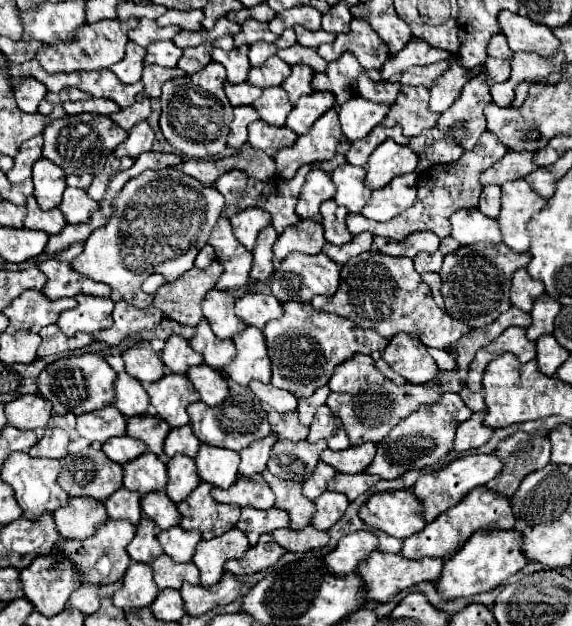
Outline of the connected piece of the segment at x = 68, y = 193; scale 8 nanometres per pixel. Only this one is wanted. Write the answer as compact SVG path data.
M66 188L62 202L58 206L58 210L64 214L68 224L80 224L86 222L86 218L90 218L90 212L98 208L98 202L94 202L86 190L80 188Z

